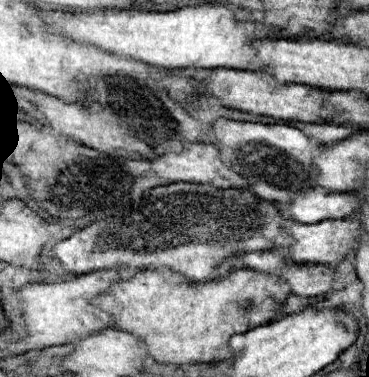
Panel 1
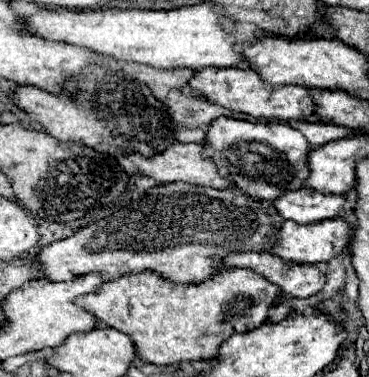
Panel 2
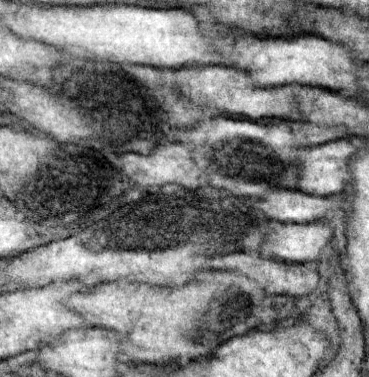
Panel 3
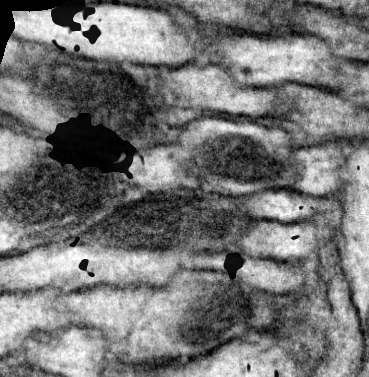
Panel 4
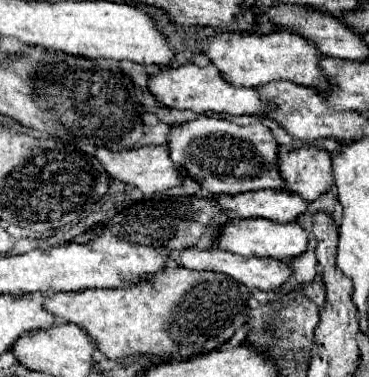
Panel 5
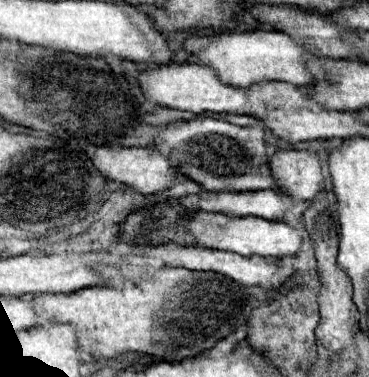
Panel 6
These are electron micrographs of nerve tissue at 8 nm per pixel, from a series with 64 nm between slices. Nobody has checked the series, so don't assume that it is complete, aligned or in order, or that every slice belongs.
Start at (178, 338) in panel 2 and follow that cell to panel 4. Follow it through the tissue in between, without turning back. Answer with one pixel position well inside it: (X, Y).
(202, 310)

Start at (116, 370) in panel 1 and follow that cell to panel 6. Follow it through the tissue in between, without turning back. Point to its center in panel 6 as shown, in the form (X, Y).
(51, 350)

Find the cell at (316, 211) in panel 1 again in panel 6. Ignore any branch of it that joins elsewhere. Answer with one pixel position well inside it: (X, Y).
(271, 205)

